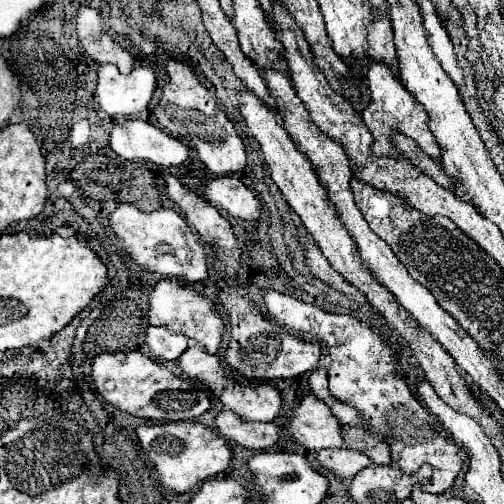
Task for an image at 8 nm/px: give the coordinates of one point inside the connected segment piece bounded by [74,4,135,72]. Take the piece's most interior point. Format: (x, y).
(95, 41)

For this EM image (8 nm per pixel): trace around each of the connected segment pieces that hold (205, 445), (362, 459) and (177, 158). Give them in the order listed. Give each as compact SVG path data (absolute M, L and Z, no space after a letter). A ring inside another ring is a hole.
M167 422L155 426L139 426L135 430L135 436L141 444L141 452L157 470L157 484L177 494L189 492L195 486L195 482L213 478L215 474L223 472L231 460L231 448L227 446L227 442L209 426L197 422ZM163 458L173 458L177 462L169 466L171 462L165 464Z
M321 450L317 452L317 460L325 472L331 472L339 478L353 478L359 470L371 464L371 460L353 450Z
M135 118L113 124L109 146L124 160L145 160L157 166L177 166L189 156L183 142Z

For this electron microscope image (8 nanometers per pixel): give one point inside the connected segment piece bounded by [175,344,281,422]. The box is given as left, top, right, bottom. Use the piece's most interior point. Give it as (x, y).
(261, 403)

